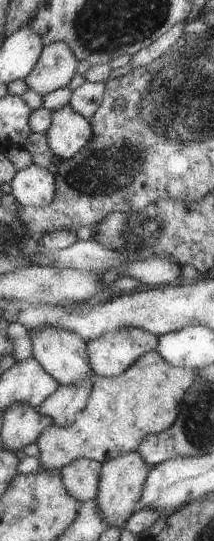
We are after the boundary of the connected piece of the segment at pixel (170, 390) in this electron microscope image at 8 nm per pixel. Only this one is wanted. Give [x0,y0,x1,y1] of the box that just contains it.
[36,350,197,470]

